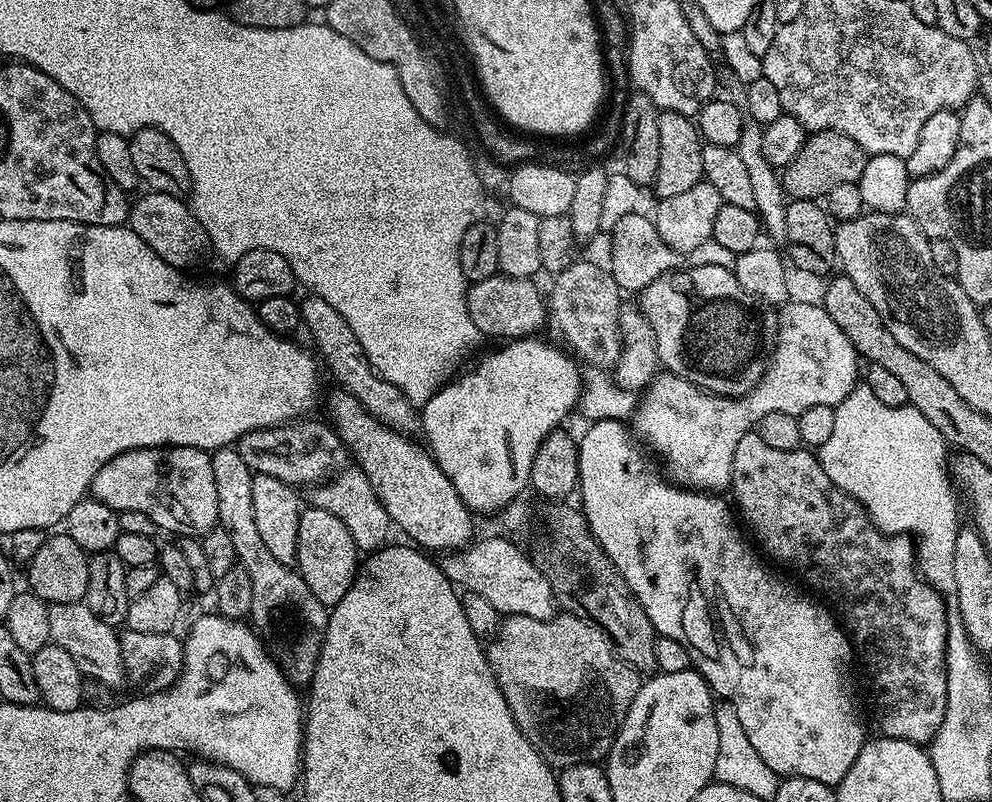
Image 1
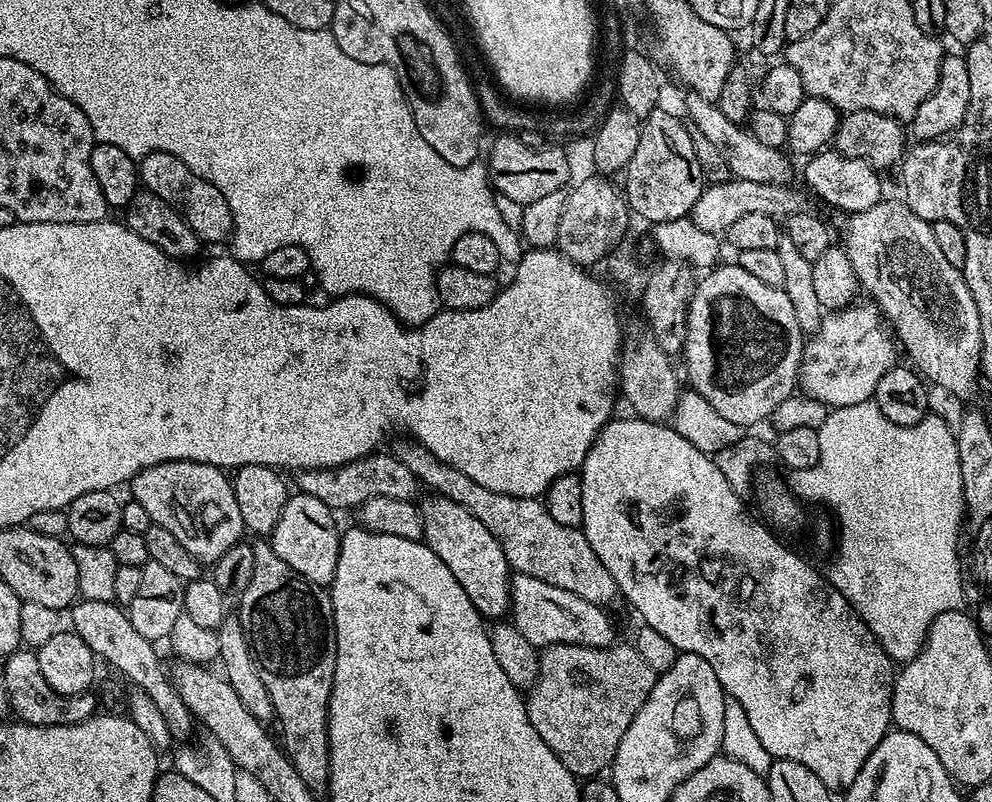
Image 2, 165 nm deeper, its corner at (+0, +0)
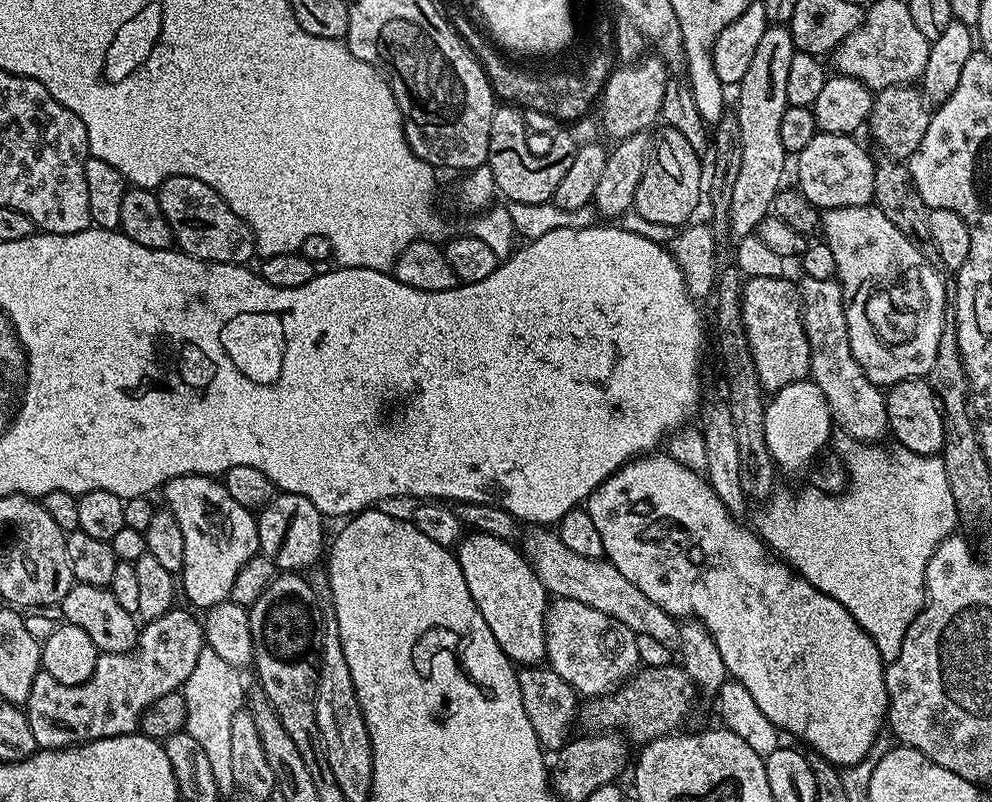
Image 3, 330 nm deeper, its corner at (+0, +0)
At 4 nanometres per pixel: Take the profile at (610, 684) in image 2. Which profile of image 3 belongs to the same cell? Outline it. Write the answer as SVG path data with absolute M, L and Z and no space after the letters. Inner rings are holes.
M673 662L657 668L641 667L616 691L599 698L585 699L579 709L578 720L588 727L585 729L589 733L617 731L627 734L633 745L643 746L679 729L676 727L692 712L696 692L698 688L692 676L686 674L679 663Z

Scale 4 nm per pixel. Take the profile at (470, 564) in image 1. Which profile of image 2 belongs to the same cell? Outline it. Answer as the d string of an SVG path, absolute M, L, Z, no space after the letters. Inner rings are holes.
M515 573L511 577L511 582L511 624L537 650L543 650L555 644L611 648L617 639L616 632L612 629L612 620L604 613L607 611L601 605L586 602L586 598L578 598L578 594L570 594L570 590L550 586L550 582L530 578L530 574Z

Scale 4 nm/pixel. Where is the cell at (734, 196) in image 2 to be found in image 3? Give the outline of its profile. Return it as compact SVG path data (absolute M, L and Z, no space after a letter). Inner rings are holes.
M875 203L823 209L822 236L834 254L835 279L844 289L850 350L854 358L858 358L858 366L862 366L866 378L881 386L891 386L903 380L927 377L934 365L942 331L943 308L947 305L945 277L930 266L917 248L916 241L894 226Z

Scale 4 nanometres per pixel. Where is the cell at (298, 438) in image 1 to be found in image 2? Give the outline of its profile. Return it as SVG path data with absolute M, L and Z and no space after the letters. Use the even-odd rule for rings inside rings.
M377 450L370 456L363 456L349 464L337 468L308 468L295 473L295 487L299 491L310 494L310 498L318 498L326 502L333 510L340 508L359 509L361 504L370 502L370 498L398 498L399 500L415 501L416 495L422 492L420 479L407 466L398 462L395 454Z

